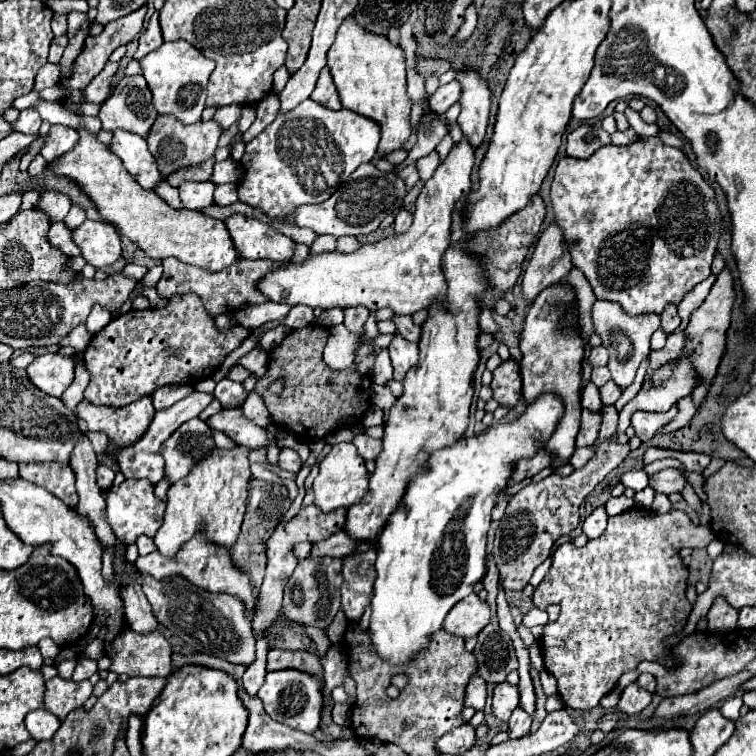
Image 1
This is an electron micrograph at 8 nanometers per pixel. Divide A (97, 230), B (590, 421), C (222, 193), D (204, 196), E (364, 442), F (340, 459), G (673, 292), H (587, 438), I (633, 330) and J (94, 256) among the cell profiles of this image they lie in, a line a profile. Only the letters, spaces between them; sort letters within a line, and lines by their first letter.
A J
B H
C
D
E
F
G
I

